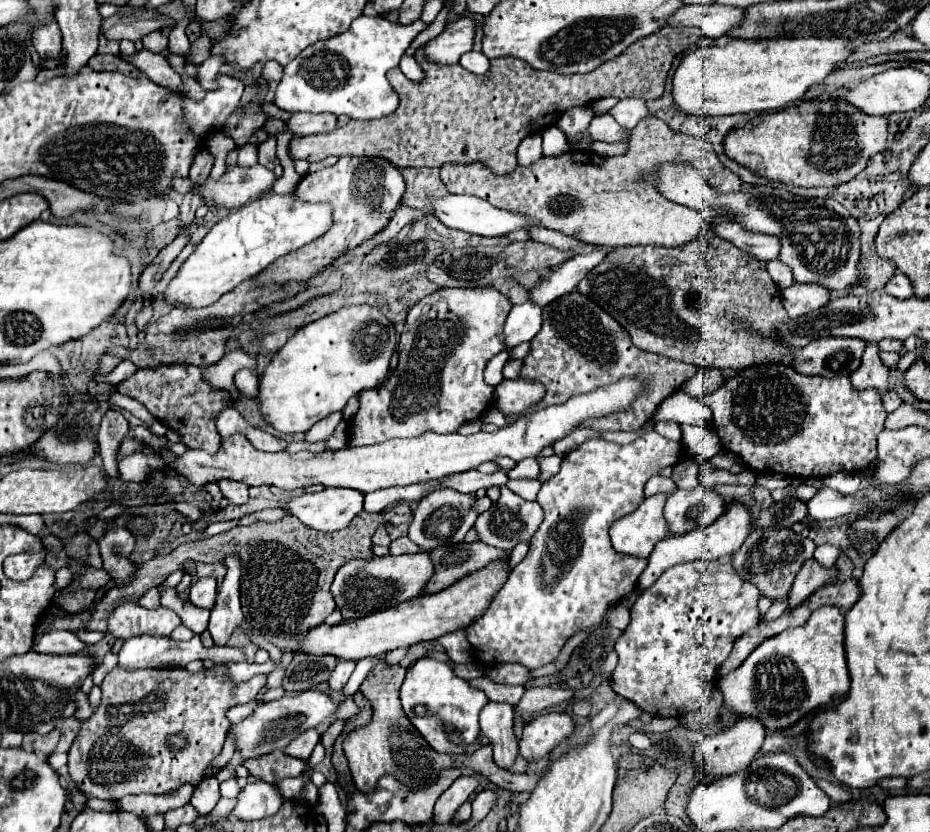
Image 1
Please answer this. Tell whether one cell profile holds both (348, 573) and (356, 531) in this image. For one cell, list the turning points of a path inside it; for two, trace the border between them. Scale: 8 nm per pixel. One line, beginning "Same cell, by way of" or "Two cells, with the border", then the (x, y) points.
Two cells, with the border (336, 609), (331, 586), (339, 568), (349, 562), (349, 560), (370, 560), (374, 555)

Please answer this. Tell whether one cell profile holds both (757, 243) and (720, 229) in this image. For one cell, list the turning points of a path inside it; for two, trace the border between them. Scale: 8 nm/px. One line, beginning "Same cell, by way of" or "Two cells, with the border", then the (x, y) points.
Same cell, by way of (739, 237)

